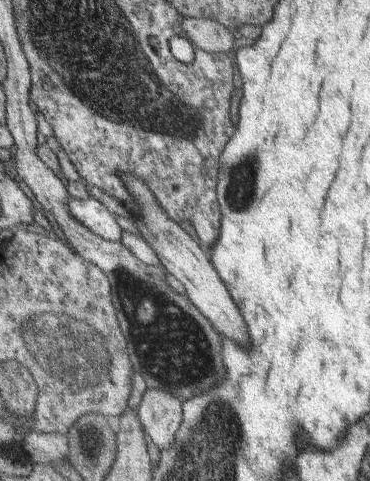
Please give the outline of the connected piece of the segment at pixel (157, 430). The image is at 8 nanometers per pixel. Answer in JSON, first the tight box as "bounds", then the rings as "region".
{"bounds":[138,387,181,450],"region":[[[150,387],[138,403],[138,421],[159,450],[167,448],[173,442],[181,422],[181,402],[162,388]]]}

